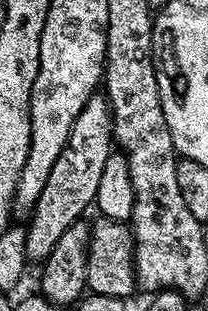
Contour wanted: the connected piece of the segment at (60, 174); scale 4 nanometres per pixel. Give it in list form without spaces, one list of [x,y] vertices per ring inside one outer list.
[[[97,93],[86,101],[82,113],[78,113],[70,137],[62,153],[58,153],[58,161],[54,161],[54,169],[50,169],[50,177],[46,177],[46,185],[31,209],[32,220],[26,223],[26,257],[33,264],[43,264],[44,259],[50,257],[55,243],[62,238],[62,233],[85,214],[88,206],[91,208],[95,204],[102,168],[113,153],[112,110],[107,98]]]

